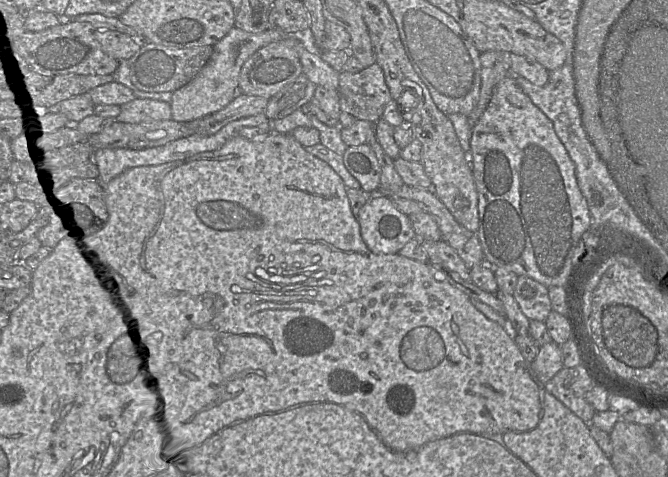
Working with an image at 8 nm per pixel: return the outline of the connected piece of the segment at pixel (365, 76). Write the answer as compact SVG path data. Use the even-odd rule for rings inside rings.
M375 63L357 73L342 71L339 74L338 94L341 111L357 120L377 123L382 118L385 108L393 101L383 69Z

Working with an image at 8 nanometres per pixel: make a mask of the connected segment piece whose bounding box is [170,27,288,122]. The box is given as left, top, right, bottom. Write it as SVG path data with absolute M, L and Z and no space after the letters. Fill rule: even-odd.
M233 27L226 36L213 45L213 53L200 72L186 85L172 93L171 119L191 122L226 107L238 94L240 71L244 63L259 49L288 37L276 27L261 33L245 32Z

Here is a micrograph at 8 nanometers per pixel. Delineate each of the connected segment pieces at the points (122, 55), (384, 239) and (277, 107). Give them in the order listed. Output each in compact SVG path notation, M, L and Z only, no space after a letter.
M94 28L94 36L101 49L117 61L128 60L144 44L140 38L133 38L116 30Z
M387 194L373 195L361 208L357 220L363 241L376 254L398 254L410 240L417 237L409 216L399 211L393 199Z
M302 73L269 99L263 113L270 121L282 119L302 106L309 105L314 98L316 87Z

